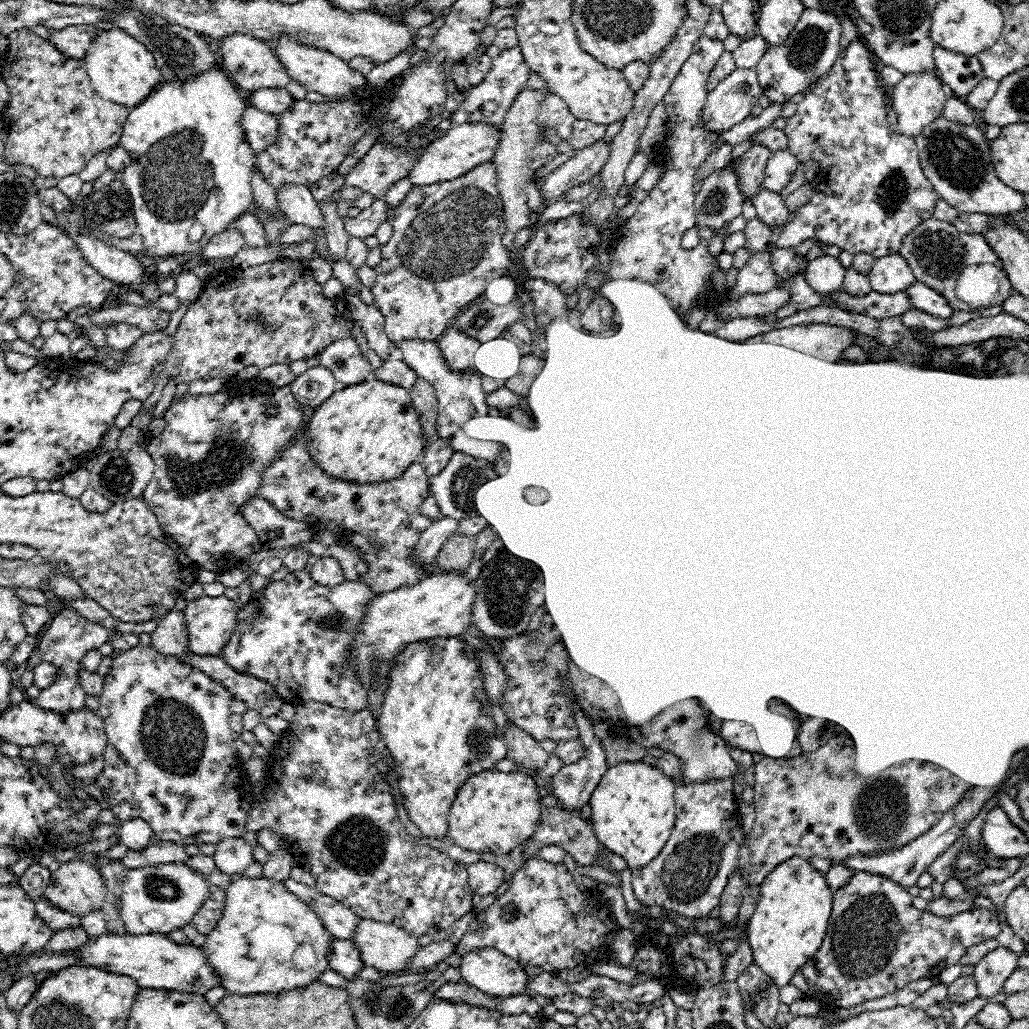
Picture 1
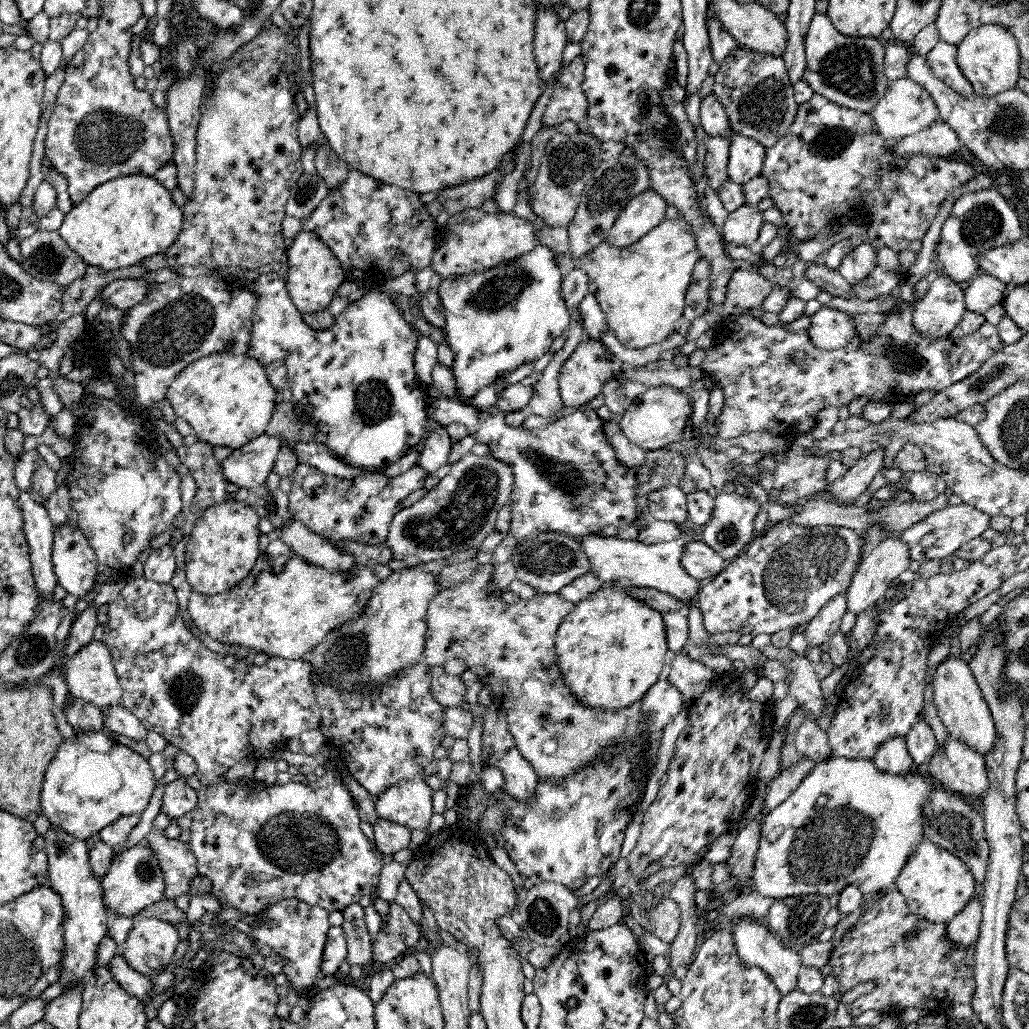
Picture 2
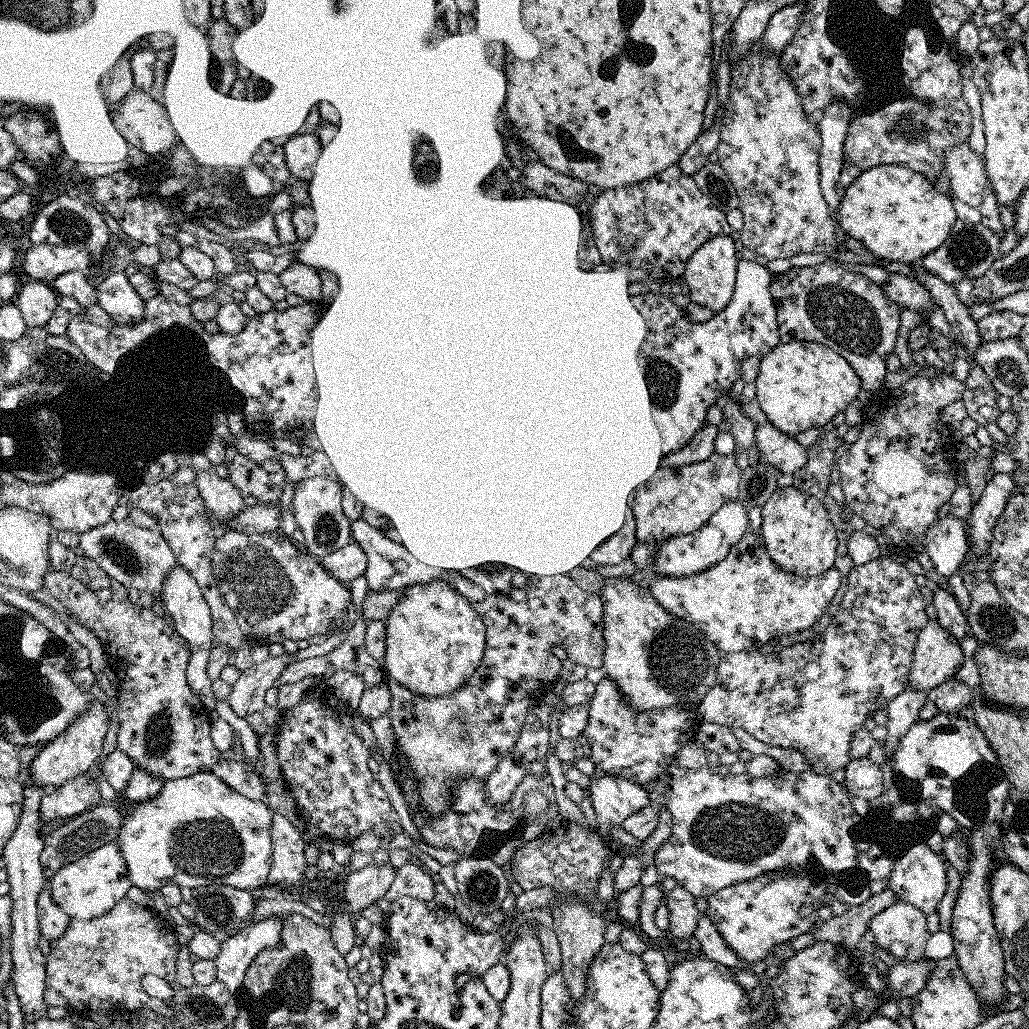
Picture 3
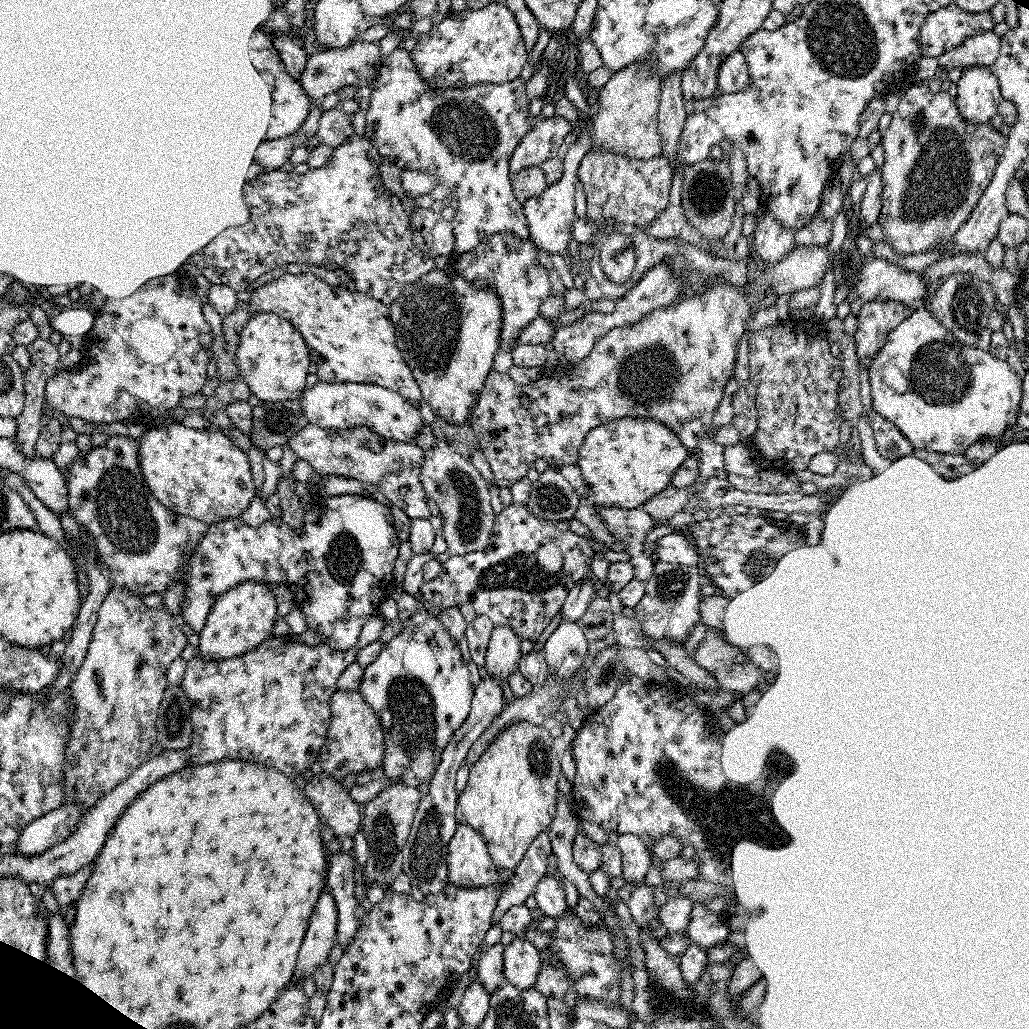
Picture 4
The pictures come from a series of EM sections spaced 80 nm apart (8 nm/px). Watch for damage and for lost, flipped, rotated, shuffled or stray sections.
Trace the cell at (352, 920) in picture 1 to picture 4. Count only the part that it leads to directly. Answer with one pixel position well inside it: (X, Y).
(271, 155)

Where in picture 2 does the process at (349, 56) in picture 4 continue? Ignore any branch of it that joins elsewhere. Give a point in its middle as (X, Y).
(178, 860)

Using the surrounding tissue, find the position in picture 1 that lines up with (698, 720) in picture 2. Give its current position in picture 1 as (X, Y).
(301, 339)

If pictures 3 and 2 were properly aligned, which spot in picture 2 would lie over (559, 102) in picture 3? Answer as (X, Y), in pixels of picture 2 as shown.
(471, 103)

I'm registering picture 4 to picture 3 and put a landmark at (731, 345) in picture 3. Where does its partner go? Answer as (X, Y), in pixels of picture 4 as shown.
(255, 552)

